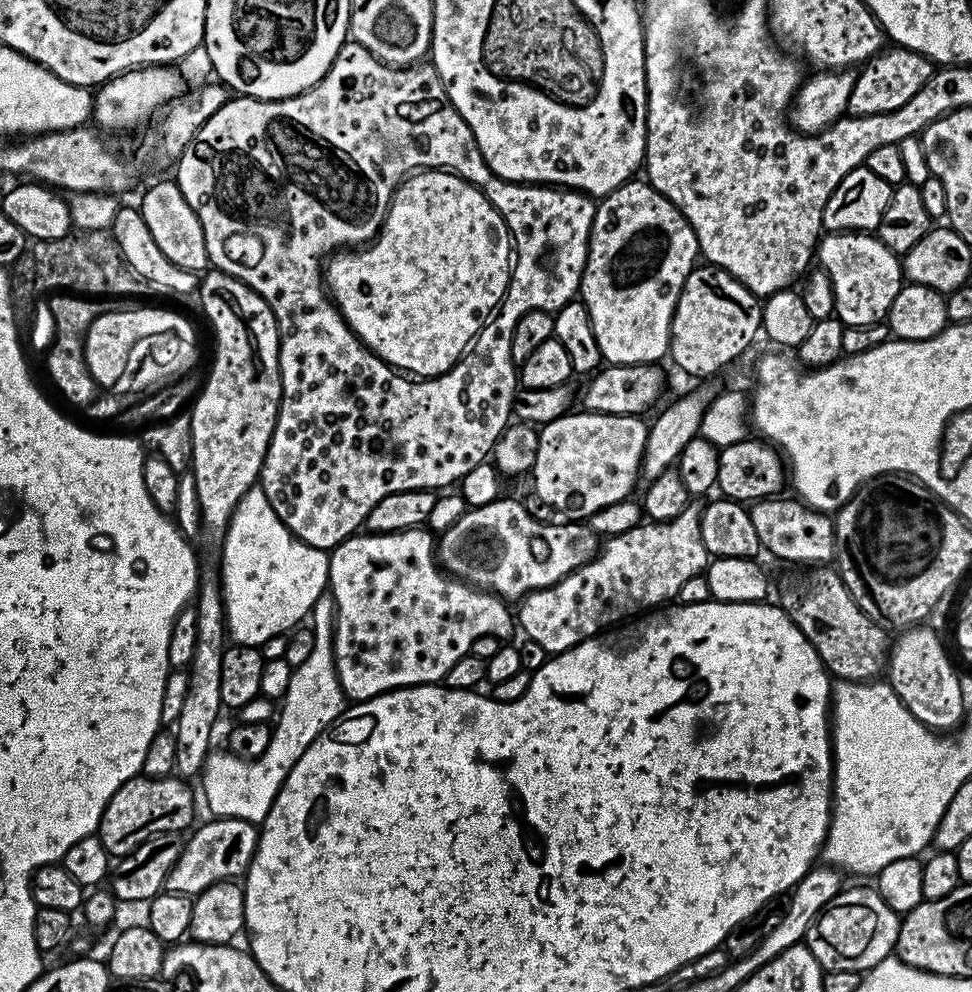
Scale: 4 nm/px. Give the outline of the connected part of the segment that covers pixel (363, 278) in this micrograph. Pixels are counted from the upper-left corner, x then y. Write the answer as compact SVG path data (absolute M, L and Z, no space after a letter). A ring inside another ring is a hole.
M420 170L407 177L404 183L393 192L392 202L388 205L387 214L384 215L384 225L381 226L375 240L359 250L337 251L327 261L326 288L336 307L340 309L344 323L356 333L364 347L375 352L385 364L401 373L411 374L416 378L427 378L440 376L451 370L460 356L469 349L475 336L483 331L489 318L499 309L507 294L508 282L512 279L513 264L514 241L508 231L508 225L505 224L500 211L484 197L483 192L451 170Z

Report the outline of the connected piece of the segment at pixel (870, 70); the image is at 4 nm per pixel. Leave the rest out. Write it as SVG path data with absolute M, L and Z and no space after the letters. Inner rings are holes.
M899 46L881 50L856 72L854 90L850 90L848 112L853 117L886 114L906 106L922 86L932 77L933 61L909 48ZM889 51L889 52L888 52Z

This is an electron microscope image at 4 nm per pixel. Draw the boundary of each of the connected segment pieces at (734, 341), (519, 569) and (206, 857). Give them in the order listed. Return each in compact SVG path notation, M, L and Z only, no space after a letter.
M693 267L672 319L670 360L688 376L712 376L732 364L762 328L762 300L726 270Z
M497 498L489 504L469 507L448 529L439 533L438 560L444 566L452 564L451 571L459 579L481 590L491 590L505 601L516 602L529 592L557 584L563 576L596 556L598 536L587 523L560 523L564 524L543 524L542 521L535 520L518 501Z
M208 818L191 837L187 837L184 852L168 876L167 891L195 898L201 892L215 889L218 882L236 882L247 876L248 867L260 841L257 825L238 818Z

